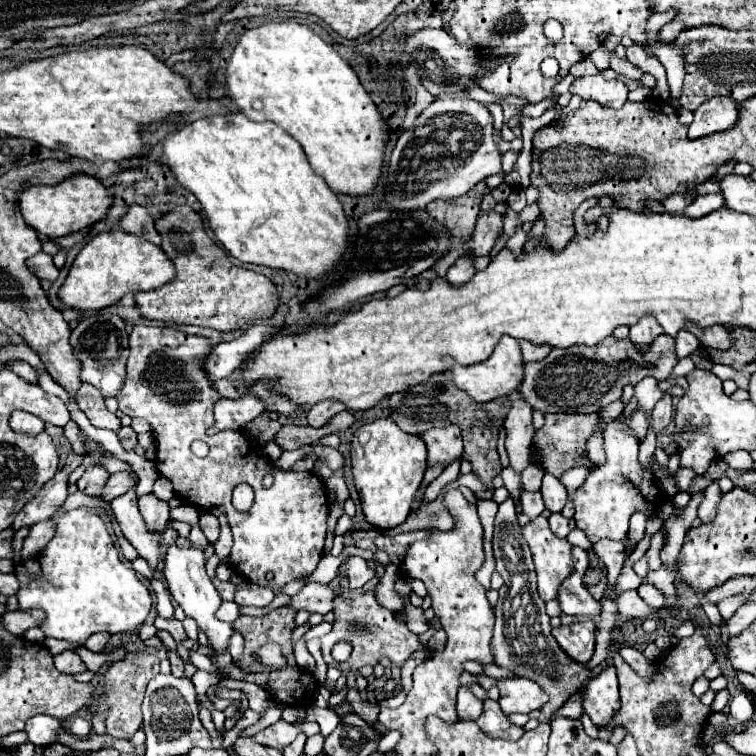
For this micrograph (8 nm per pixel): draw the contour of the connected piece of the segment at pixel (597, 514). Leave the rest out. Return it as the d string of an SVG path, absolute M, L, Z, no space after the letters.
M612 421L606 427L604 449L608 461L592 471L586 483L578 487L572 495L572 501L576 505L576 527L586 533L592 544L603 538L622 540L628 533L628 521L632 513L642 511L646 517L652 517L656 513L654 505L658 505L658 497L660 505L662 501L666 501L664 493L660 493L660 487L654 481L654 475L638 463L638 441L618 421Z

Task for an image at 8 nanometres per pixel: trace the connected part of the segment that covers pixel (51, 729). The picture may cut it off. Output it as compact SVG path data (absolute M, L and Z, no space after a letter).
M34 715L26 723L26 733L28 733L30 743L40 745L40 747L48 747L48 745L58 743L58 735L62 731L68 731L66 725L50 715Z

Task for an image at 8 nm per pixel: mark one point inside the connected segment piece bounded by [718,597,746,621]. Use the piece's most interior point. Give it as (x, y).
(727, 607)

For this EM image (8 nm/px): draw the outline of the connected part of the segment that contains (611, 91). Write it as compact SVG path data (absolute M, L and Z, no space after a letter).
M592 75L592 77L578 77L570 85L570 93L578 95L582 99L592 99L598 101L604 107L620 109L626 103L628 89L620 79L604 79L602 75Z

